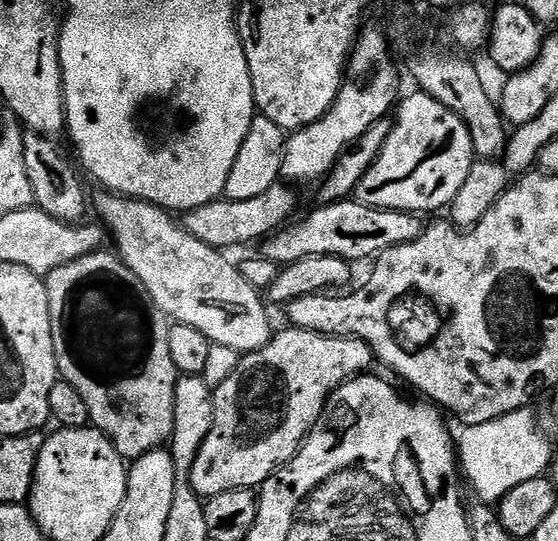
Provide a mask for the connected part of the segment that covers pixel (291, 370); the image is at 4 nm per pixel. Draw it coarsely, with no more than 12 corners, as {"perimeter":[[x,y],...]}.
{"perimeter":[[277,331],[214,389],[201,498],[259,489],[374,364],[357,336]]}

